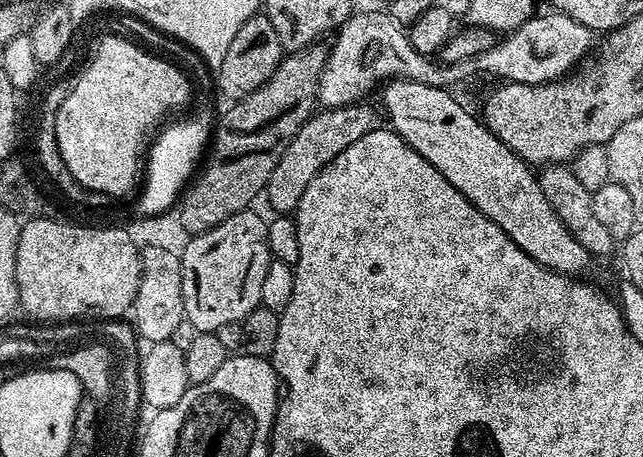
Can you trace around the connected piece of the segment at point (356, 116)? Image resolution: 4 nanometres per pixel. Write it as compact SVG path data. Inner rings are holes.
M368 102L347 104L341 108L325 107L323 110L313 111L308 121L300 127L298 134L286 146L282 158L278 158L278 166L274 166L274 174L270 174L266 197L268 204L276 214L295 213L302 194L306 194L306 186L328 165L350 142L358 142L366 134L378 130L382 126L382 116L368 105Z

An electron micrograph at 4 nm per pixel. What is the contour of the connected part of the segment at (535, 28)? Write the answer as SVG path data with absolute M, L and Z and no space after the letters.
M555 10L549 13L533 15L514 32L499 39L488 51L454 62L452 66L468 68L468 72L464 72L464 82L471 81L480 72L500 76L499 79L506 82L528 85L545 84L563 78L591 51L594 34L568 15L562 15Z

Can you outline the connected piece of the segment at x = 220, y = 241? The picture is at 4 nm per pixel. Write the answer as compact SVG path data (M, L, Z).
M252 211L230 214L230 218L218 222L218 226L195 233L184 252L180 254L184 319L194 322L197 332L216 332L218 326L227 326L230 322L242 322L255 308L261 307L262 281L270 259L268 225L265 217L262 218Z

